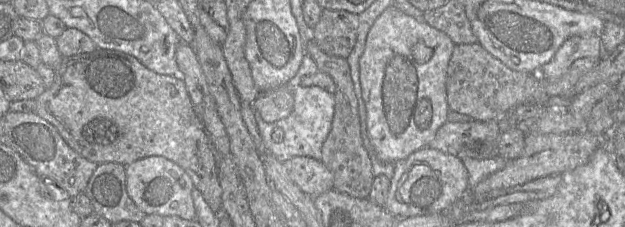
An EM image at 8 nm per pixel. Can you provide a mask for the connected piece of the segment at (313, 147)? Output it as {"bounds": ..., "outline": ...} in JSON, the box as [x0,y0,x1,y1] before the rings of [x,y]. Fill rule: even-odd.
{"bounds":[254,53,334,163],"outline":[[[305,53],[296,75],[286,84],[294,97],[294,107],[288,117],[274,123],[267,123],[258,112],[254,112],[264,148],[282,163],[287,159],[301,156],[322,161],[322,145],[330,132],[334,116],[334,94],[318,86],[303,87],[301,85],[303,76],[318,71],[314,60]],[[275,128],[280,128],[284,132],[283,140],[279,143],[272,140],[272,132]]]}

